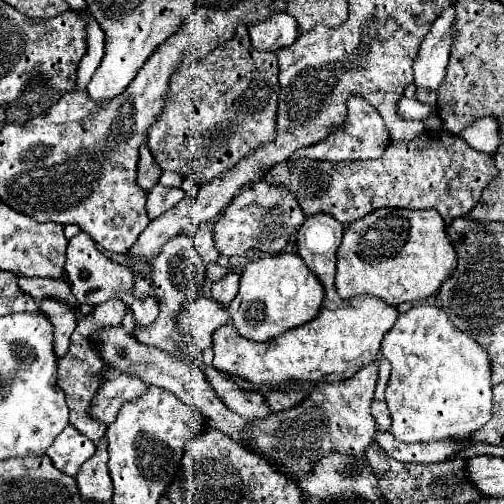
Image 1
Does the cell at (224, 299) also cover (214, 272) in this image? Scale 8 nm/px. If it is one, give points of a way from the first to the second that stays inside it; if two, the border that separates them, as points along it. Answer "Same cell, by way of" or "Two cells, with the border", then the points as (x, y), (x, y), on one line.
Two cells, with the border (210, 284), (214, 284), (216, 281), (222, 280), (223, 276), (226, 276), (231, 271)

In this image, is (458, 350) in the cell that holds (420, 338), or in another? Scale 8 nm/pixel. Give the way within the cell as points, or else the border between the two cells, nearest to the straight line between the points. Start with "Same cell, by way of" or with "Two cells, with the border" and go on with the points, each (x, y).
Same cell, by way of (429, 345)

